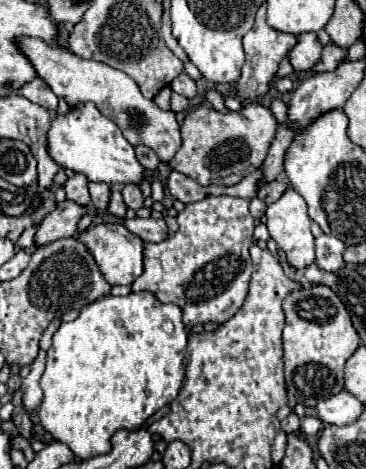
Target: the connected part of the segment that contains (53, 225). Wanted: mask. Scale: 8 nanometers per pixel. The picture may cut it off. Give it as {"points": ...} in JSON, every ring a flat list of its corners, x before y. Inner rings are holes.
{"points":[[71,200,61,202,37,228,35,234,35,246,47,246,59,238,69,238,77,234,77,222,87,210]]}

